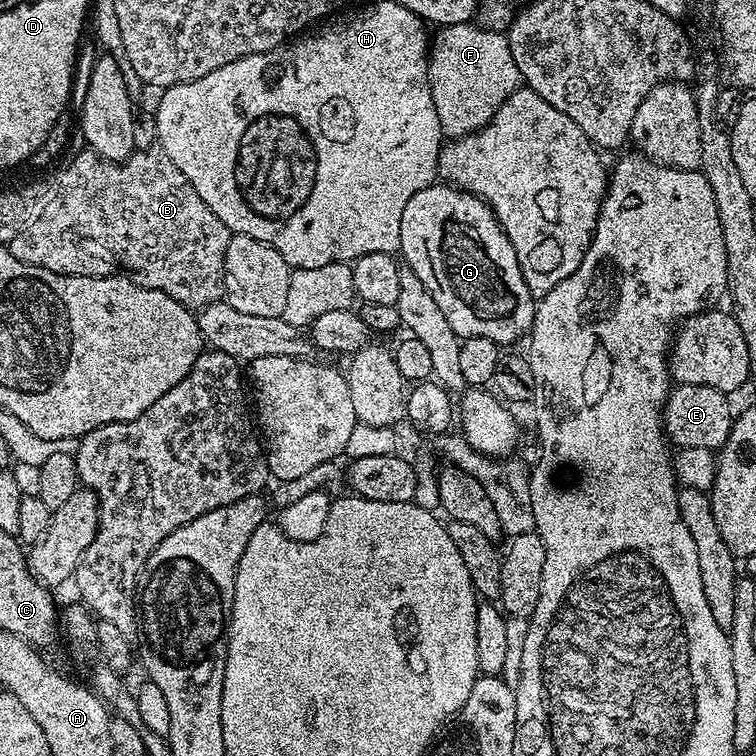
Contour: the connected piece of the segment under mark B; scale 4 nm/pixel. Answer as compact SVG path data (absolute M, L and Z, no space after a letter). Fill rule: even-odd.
M152 146L145 152L140 151L133 151L132 155L119 162L104 160L97 152L91 150L77 151L72 156L74 157L73 160L65 168L59 167L57 169L55 183L51 184L51 188L48 188L44 197L35 201L36 209L27 213L23 233L18 234L18 238L14 238L11 242L12 253L14 258L18 258L18 262L26 262L30 266L38 266L62 274L62 270L72 268L72 242L78 242L80 238L82 238L82 242L84 240L86 242L98 240L112 254L116 254L124 264L132 266L132 273L128 275L128 279L133 280L135 284L141 284L150 290L162 290L162 294L174 298L174 302L178 302L183 308L202 309L207 304L212 304L214 301L221 299L224 287L224 259L226 258L227 244L230 242L233 233L229 232L228 227L222 222L222 218L218 218L212 213L210 206L206 206L206 202L202 202L202 198L198 198L198 190L194 190L190 178L186 178L186 174L182 174L182 170L178 170L178 166L174 166L174 162L170 162L170 158L161 148Z

